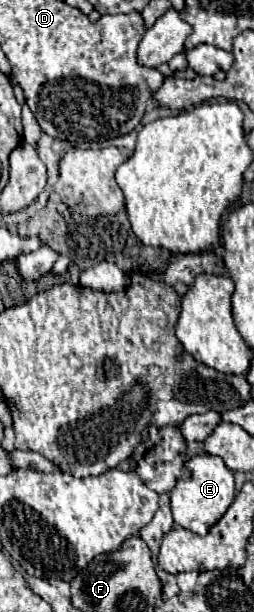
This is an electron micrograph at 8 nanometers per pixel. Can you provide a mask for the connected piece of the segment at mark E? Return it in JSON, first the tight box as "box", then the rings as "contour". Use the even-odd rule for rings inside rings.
{"box":[170,454,236,536],"contour":[[[210,454],[194,456],[188,460],[186,466],[192,472],[192,476],[188,480],[178,480],[176,488],[170,492],[174,522],[186,530],[192,530],[192,532],[204,536],[224,516],[224,512],[236,498],[234,474],[232,474],[232,470],[226,468],[222,458],[210,456]]]}

